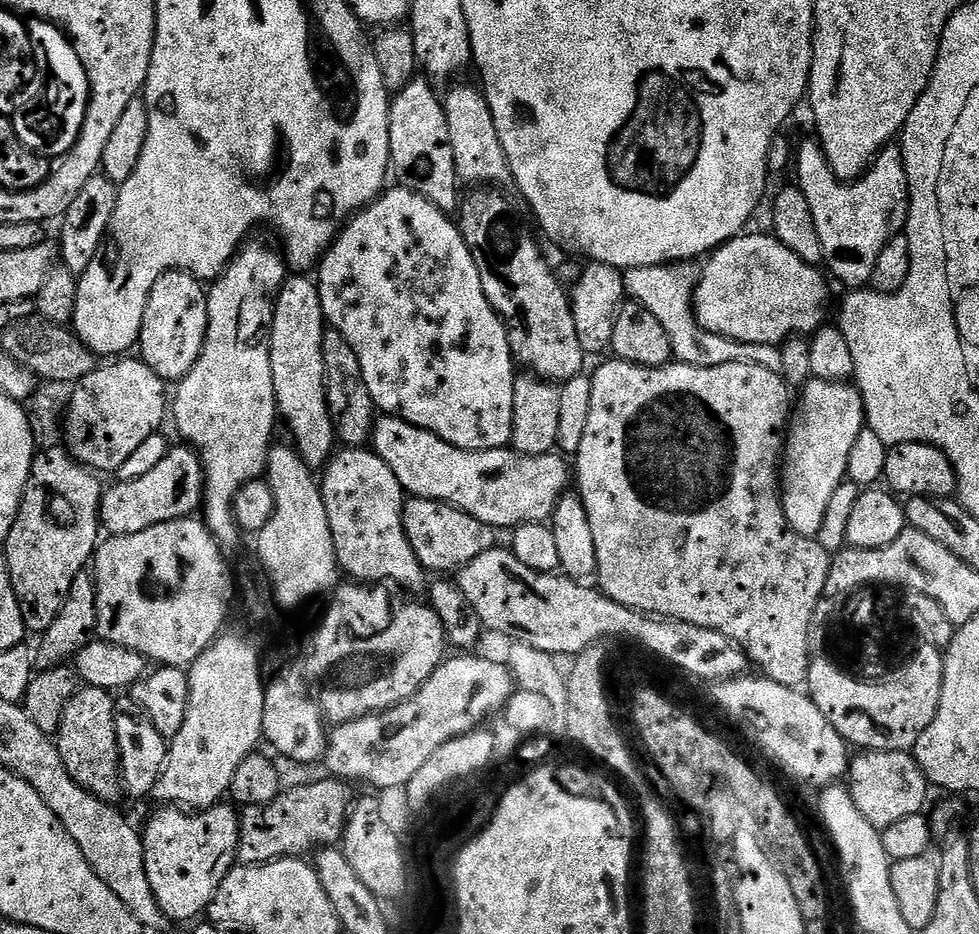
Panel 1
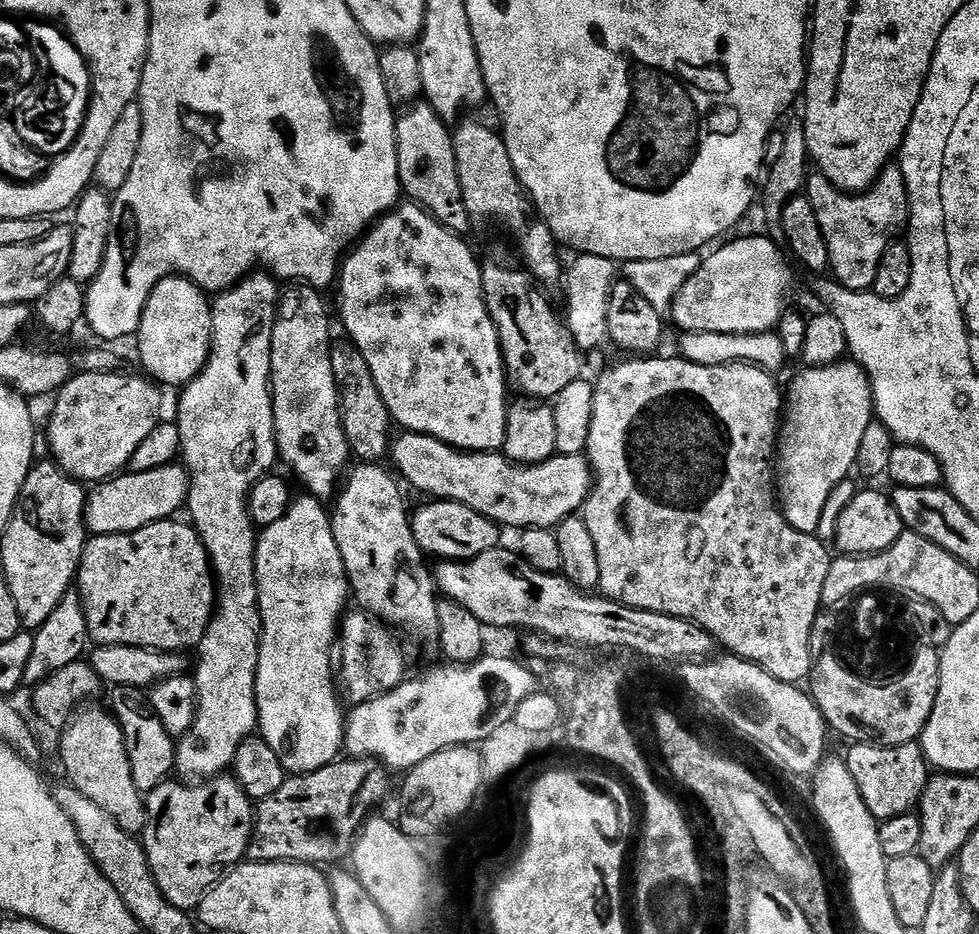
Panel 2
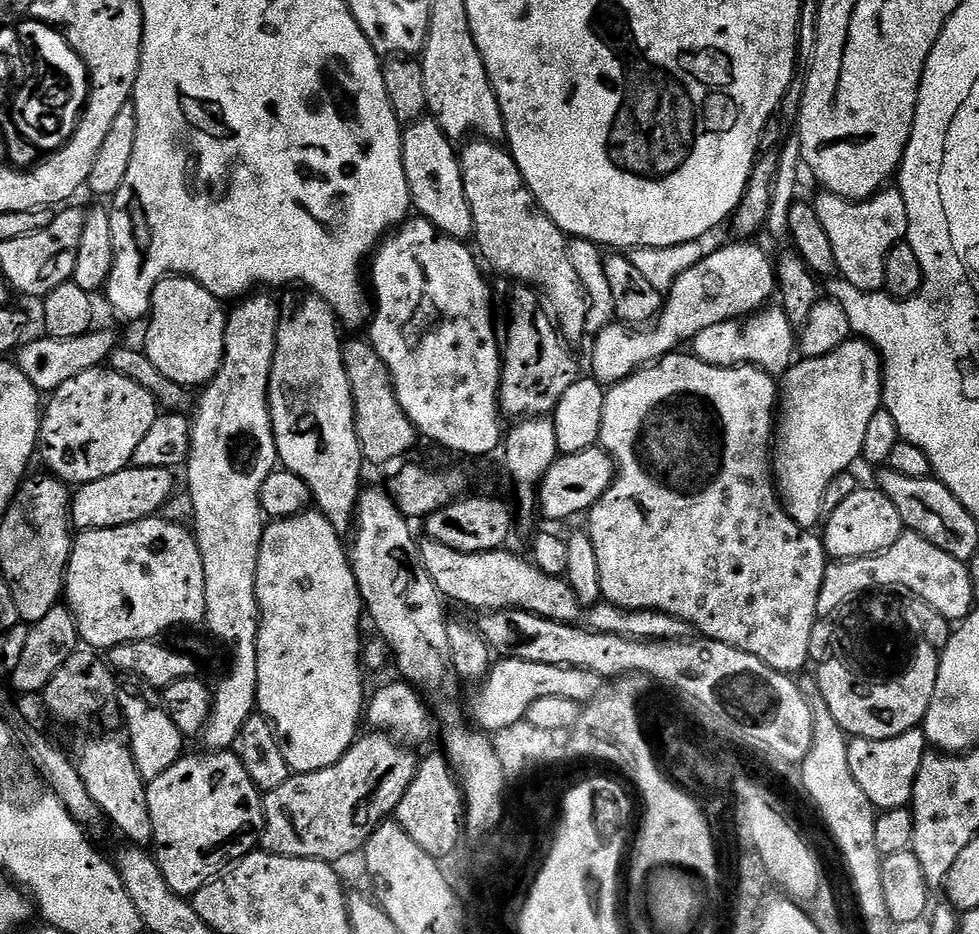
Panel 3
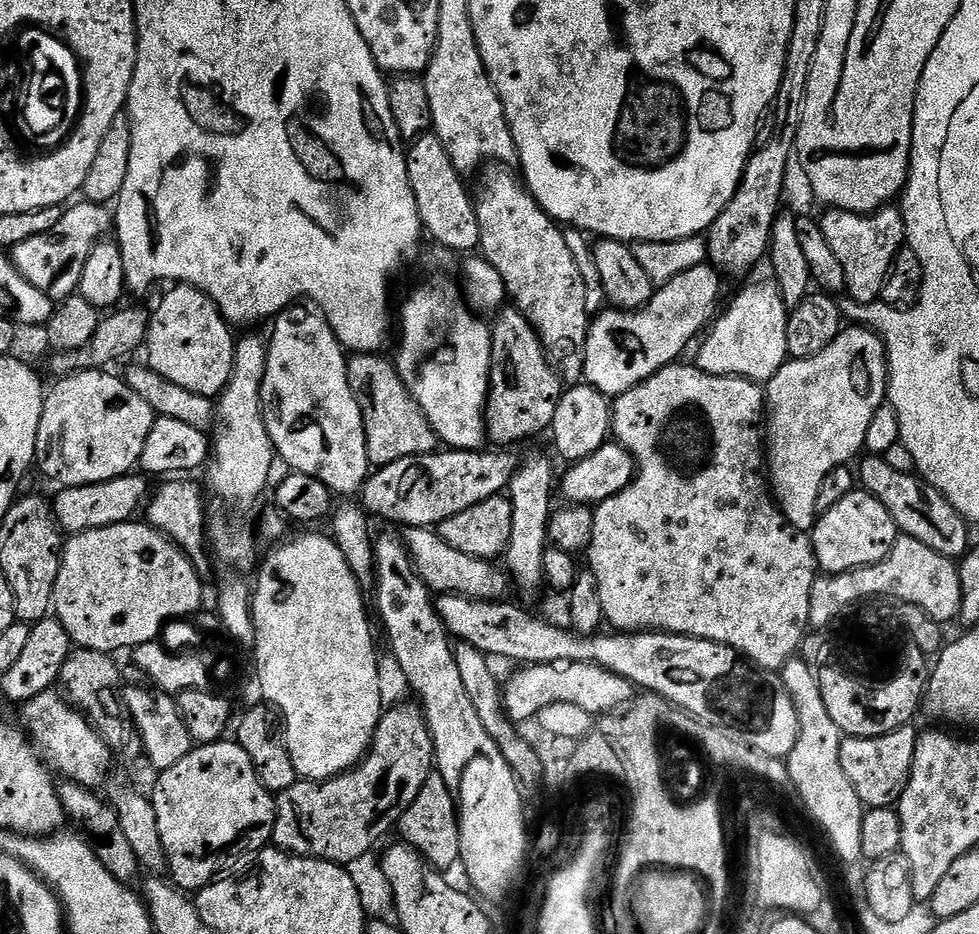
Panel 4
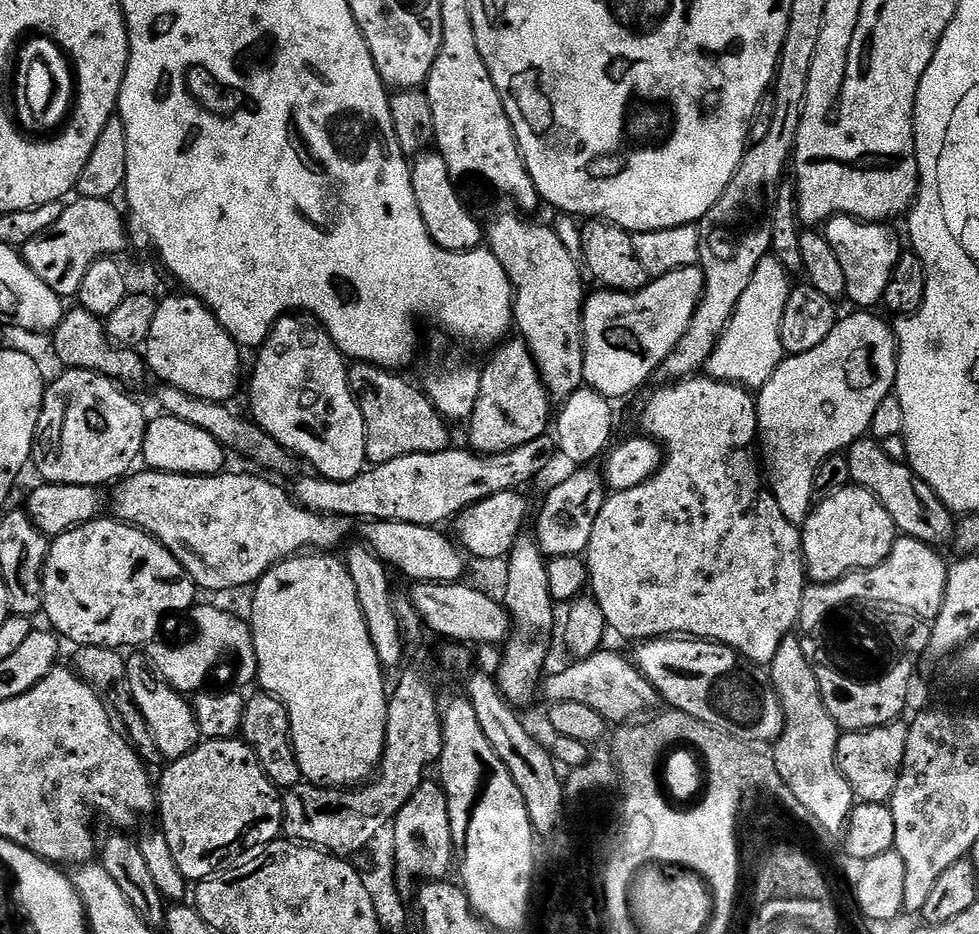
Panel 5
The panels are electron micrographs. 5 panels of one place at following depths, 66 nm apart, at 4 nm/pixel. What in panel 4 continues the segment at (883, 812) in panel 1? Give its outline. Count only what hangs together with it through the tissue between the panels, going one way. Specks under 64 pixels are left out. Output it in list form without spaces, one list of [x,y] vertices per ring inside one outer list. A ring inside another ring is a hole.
[[[907,724],[890,734],[874,738],[844,736],[841,739],[842,768],[846,770],[846,778],[850,778],[865,809],[899,805],[900,796],[906,790],[906,782],[910,782],[910,770],[914,766],[914,746],[918,735],[917,729],[914,729],[912,724]]]

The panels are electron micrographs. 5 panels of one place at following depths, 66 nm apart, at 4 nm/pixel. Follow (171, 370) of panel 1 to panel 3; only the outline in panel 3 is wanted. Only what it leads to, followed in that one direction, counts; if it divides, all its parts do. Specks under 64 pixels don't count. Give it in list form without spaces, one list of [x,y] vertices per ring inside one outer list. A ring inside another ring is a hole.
[[[168,276],[160,280],[152,292],[150,315],[146,320],[148,333],[144,336],[142,351],[159,372],[170,378],[170,382],[178,382],[189,390],[203,389],[216,377],[224,361],[225,319],[225,305],[214,294],[210,294],[210,290],[188,276]]]

